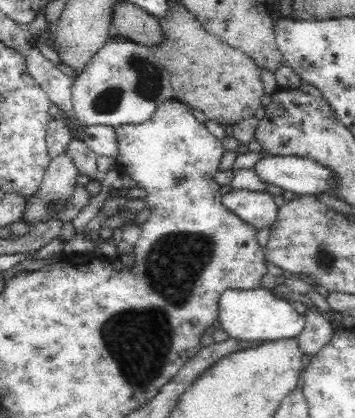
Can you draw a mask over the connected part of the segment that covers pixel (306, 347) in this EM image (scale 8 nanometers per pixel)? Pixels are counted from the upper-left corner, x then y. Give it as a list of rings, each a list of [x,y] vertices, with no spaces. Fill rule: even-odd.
[[[307,310],[305,330],[297,336],[299,338],[299,348],[305,356],[315,358],[321,352],[321,348],[329,344],[333,334],[335,334],[335,330],[327,320],[323,320],[319,314]]]

